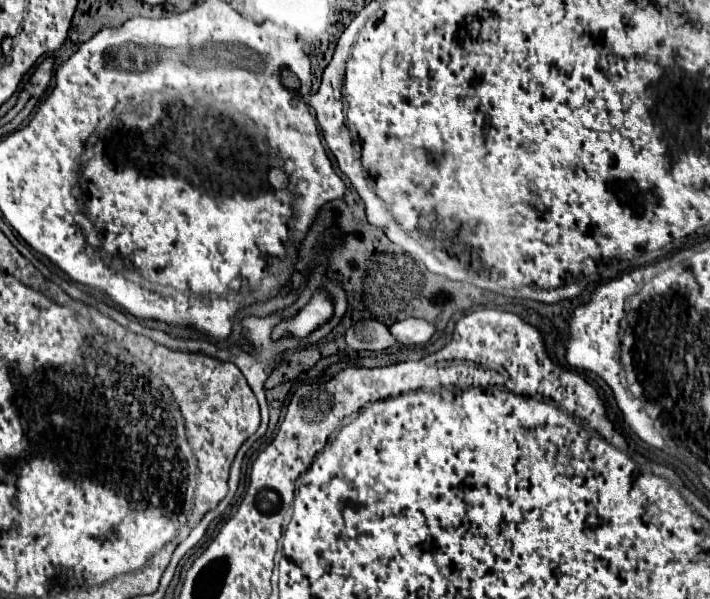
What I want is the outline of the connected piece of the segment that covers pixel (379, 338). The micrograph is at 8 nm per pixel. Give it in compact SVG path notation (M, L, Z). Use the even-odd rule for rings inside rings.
M359 320L345 332L345 342L353 350L385 350L395 344L393 336L377 320Z

